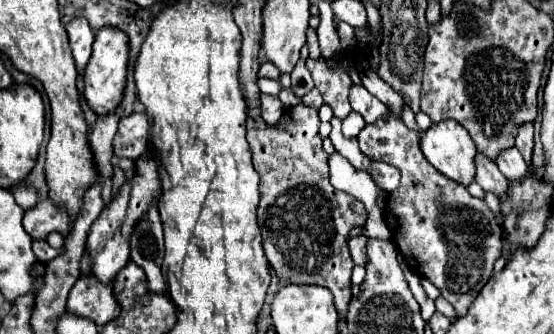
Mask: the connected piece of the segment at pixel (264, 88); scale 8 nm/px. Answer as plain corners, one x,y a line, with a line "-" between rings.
259,78
258,87
260,87
260,91
266,93
266,95
278,95
278,91
280,91
280,83
268,78

